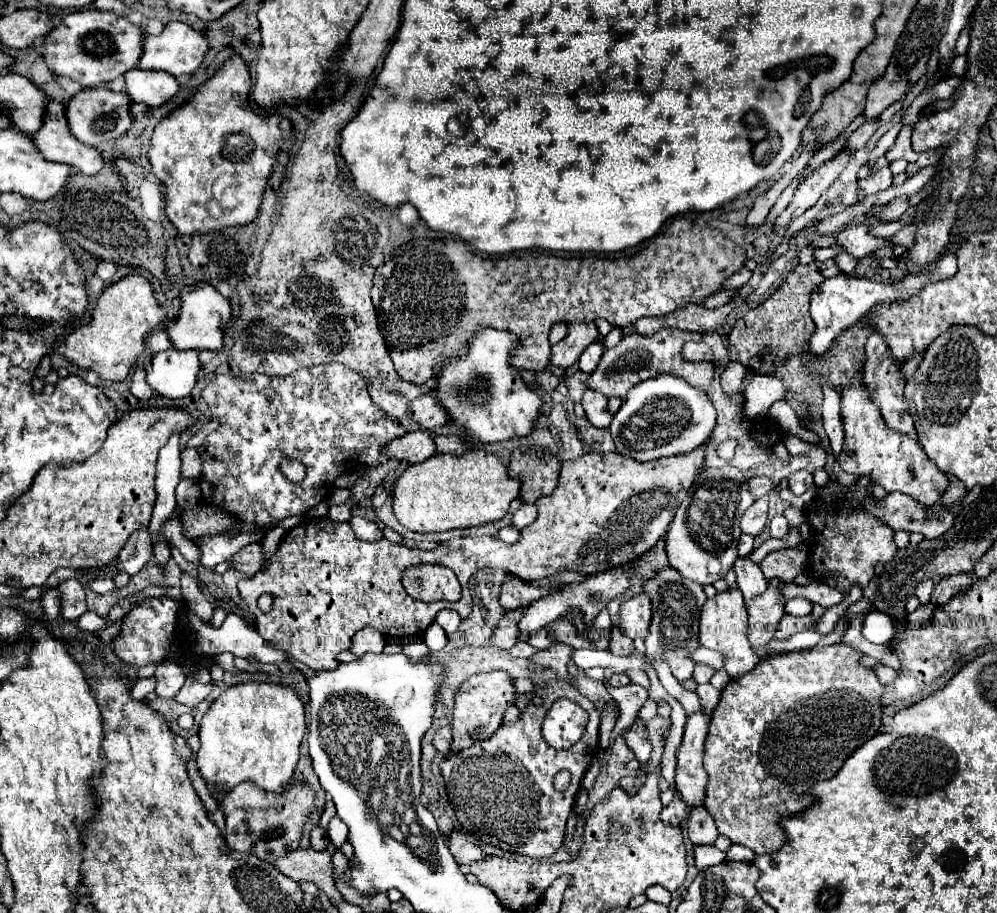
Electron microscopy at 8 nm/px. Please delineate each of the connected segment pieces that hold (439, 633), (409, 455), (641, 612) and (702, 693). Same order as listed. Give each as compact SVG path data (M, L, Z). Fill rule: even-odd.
M432 623L426 629L426 633L424 633L424 643L430 647L432 653L444 649L444 645L446 645L446 633L444 633L444 629L440 629L438 623Z
M422 429L406 433L402 439L396 439L388 445L388 453L394 459L402 459L408 463L422 463L428 457L436 455L436 445L432 433L426 433Z
M646 593L628 599L620 607L620 629L630 639L636 637L644 639L648 635L650 619L652 619L652 601Z
M706 683L706 685L698 685L696 693L698 693L698 697L700 697L702 713L704 713L704 715L712 715L714 707L718 705L718 699L720 699L720 691L718 691L716 687L712 687L710 683Z

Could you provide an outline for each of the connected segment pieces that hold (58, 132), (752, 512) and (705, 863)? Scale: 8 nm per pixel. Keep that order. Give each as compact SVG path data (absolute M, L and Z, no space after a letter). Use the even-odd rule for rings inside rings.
M50 101L44 125L32 139L48 161L68 163L76 167L82 175L96 175L104 167L102 153L96 147L84 145L76 141L76 137L72 137L68 129L68 119L64 117L64 109L64 103Z
M768 495L760 497L760 499L752 505L752 509L748 509L748 511L742 515L742 521L740 521L742 533L758 535L758 533L766 527L766 515L768 515Z
M696 845L694 847L694 865L698 871L714 867L726 859L726 854L714 845Z

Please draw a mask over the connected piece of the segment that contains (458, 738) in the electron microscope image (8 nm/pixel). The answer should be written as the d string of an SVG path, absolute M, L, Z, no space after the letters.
M490 671L490 673L480 673L472 675L460 691L456 693L456 705L454 705L454 719L452 719L452 751L460 751L466 747L472 747L476 741L484 741L496 733L496 729L502 725L504 711L510 705L516 705L516 687L514 679L506 671Z

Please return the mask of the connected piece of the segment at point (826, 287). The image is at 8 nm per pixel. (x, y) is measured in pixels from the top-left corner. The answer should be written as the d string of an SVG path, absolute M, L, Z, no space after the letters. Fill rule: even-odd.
M948 249L948 251L940 253L940 257L934 263L934 269L922 269L918 273L908 273L904 277L904 281L900 281L900 283L884 285L884 283L870 281L870 279L858 279L858 277L852 277L852 275L846 275L846 273L824 281L810 295L810 313L814 315L816 333L812 333L812 339L808 341L806 353L822 355L842 331L846 331L854 323L858 323L870 311L870 307L874 307L876 303L896 301L896 299L910 299L916 293L920 293L922 287L926 287L930 283L936 283L936 281L946 281L946 279L954 277L954 273L956 273L956 255L954 255L952 249Z

